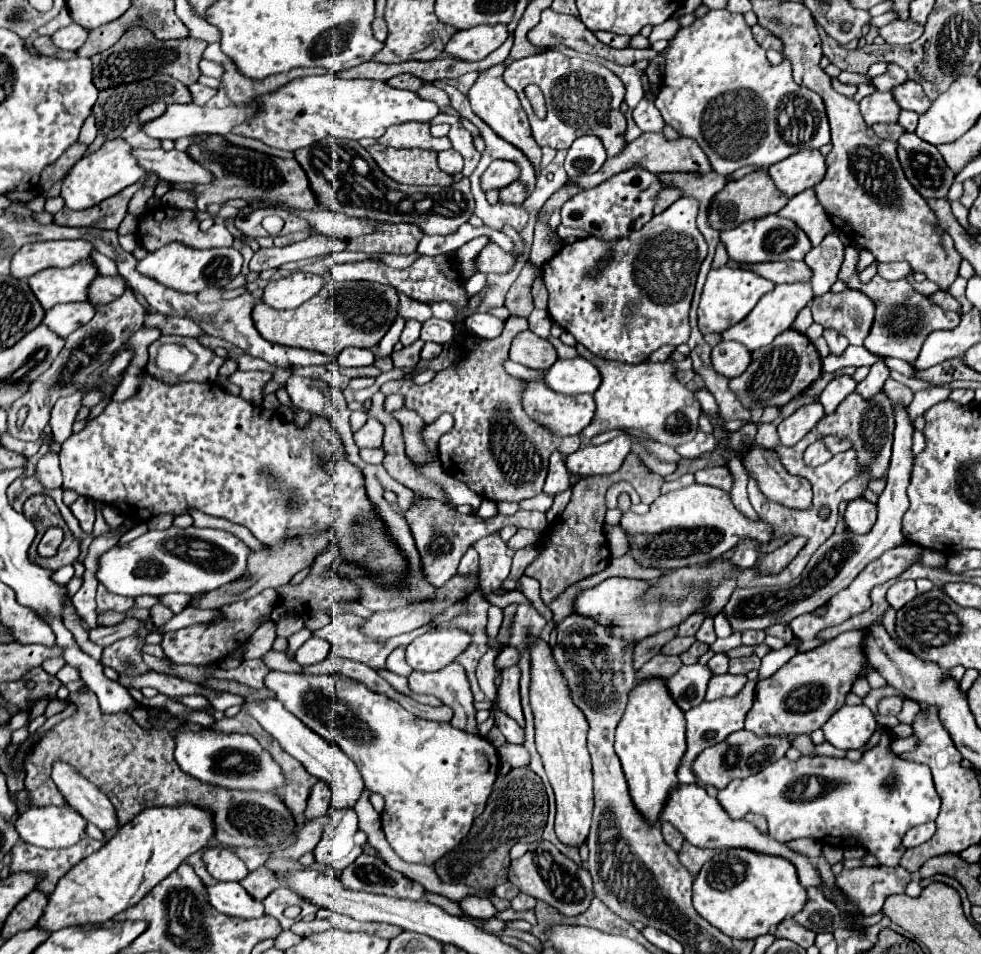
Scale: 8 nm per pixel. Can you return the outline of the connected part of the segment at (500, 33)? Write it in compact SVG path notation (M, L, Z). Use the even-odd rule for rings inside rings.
M475 26L471 30L459 30L447 42L445 52L459 60L483 60L497 50L507 38L507 26Z

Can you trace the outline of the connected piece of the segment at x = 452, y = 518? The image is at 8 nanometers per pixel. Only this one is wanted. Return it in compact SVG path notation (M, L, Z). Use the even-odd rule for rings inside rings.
M415 494L411 508L405 512L405 518L411 526L413 538L417 542L417 548L421 552L421 560L423 560L423 570L425 576L431 584L435 586L443 586L445 582L449 582L455 574L457 574L457 566L461 556L467 552L467 548L471 544L475 544L479 538L489 536L505 526L517 526L517 528L531 528L531 530L543 530L547 526L547 518L543 512L527 512L527 510L519 510L515 516L493 516L493 518L479 518L477 514L459 514L451 504L447 502L439 502L433 498L423 498L419 494Z

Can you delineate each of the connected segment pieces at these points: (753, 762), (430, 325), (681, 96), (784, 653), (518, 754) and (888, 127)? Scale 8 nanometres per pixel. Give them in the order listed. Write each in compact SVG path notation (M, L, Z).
M739 730L739 732L733 732L727 740L723 740L723 744L715 744L715 746L707 748L701 756L697 756L691 770L693 770L699 786L715 786L715 788L721 790L731 780L747 778L747 776L759 772L763 766L773 764L775 760L783 758L783 754L787 752L789 746L791 746L789 738L777 738L777 736L759 738L759 736L753 736L747 730Z
M429 318L423 322L421 328L421 338L425 342L437 342L437 344L447 344L455 338L455 326L447 320L439 318Z
M709 10L709 14L697 18L691 26L679 28L675 38L669 40L667 48L659 54L665 58L665 76L655 106L663 114L663 120L681 136L697 140L717 174L729 176L743 166L763 170L795 152L821 148L831 142L823 98L817 92L811 92L811 88L807 90L801 84L795 84L789 60L783 60L779 66L769 64L765 50L755 42L743 14Z
M787 644L787 646L781 648L781 650L769 652L769 654L763 658L763 664L761 664L761 668L759 668L759 680L769 678L771 674L775 674L775 672L777 672L787 660L791 660L797 652L799 652L799 650L797 650L795 644Z
M505 742L505 744L499 748L499 756L501 756L501 760L509 762L513 768L515 768L515 766L527 766L527 764L529 764L529 752L527 752L525 746L521 746L521 744Z
M873 124L873 132L883 140L897 140L903 128L899 124Z

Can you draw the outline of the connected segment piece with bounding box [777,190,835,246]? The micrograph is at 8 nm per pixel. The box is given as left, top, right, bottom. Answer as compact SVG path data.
M805 190L805 192L793 196L785 204L785 208L781 208L777 212L777 216L789 218L795 224L799 224L799 228L807 234L807 238L811 240L813 246L819 246L821 240L825 238L825 234L835 230L827 212L823 210L819 200L815 198L813 190Z

